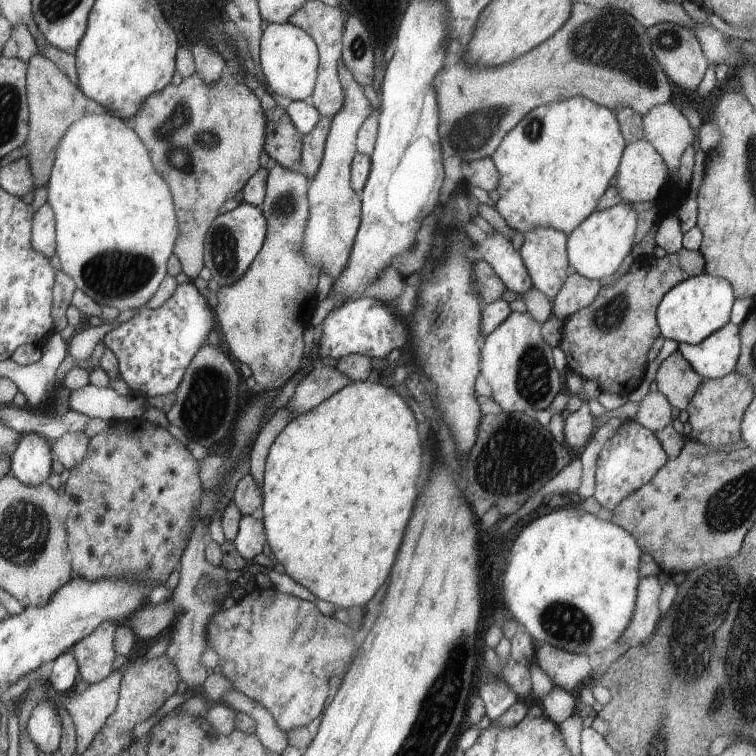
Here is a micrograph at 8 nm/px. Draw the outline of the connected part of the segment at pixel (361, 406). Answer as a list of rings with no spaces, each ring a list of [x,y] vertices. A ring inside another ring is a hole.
[[[352,381],[341,388],[318,406],[299,414],[290,421],[278,434],[271,445],[262,482],[263,492],[263,519],[265,532],[269,538],[270,548],[276,560],[284,566],[286,574],[298,584],[308,588],[320,600],[335,604],[338,609],[354,612],[358,606],[368,604],[368,600],[376,594],[376,590],[386,582],[390,568],[396,560],[396,552],[402,544],[406,524],[412,516],[414,502],[418,498],[418,474],[422,468],[422,438],[418,432],[418,422],[414,412],[406,404],[406,399],[396,394],[396,390],[382,382]]]

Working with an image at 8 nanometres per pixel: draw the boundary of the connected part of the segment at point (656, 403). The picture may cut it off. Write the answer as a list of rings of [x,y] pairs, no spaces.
[[[659,390],[649,392],[640,401],[640,409],[636,414],[636,421],[651,431],[661,431],[672,423],[672,407],[667,396]]]

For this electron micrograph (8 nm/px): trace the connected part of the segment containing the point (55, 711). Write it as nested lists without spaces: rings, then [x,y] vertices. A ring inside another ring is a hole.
[[[42,703],[36,707],[28,730],[44,753],[53,755],[61,750],[64,721],[58,707],[50,703]]]

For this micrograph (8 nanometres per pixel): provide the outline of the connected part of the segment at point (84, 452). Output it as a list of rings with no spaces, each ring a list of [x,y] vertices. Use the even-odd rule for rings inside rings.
[[[68,433],[53,442],[54,456],[66,468],[73,470],[88,456],[91,442],[92,439],[89,439],[86,433]]]

